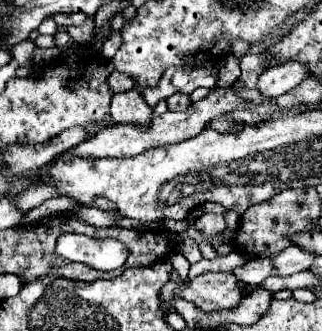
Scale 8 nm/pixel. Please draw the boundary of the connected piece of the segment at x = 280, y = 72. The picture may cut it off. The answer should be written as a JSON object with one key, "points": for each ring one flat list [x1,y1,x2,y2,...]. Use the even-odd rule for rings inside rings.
{"points":[[290,61,264,71,256,83,256,89,262,93,264,99,276,99,288,93,294,85,298,85,304,79,306,79,306,67,302,63]]}

